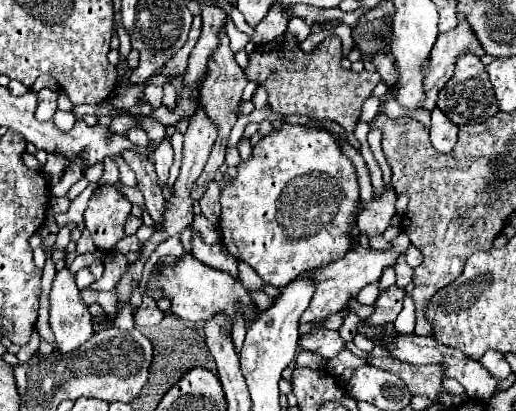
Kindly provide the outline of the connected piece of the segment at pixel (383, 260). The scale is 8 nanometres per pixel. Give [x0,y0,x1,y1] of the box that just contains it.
[301,231,411,323]

